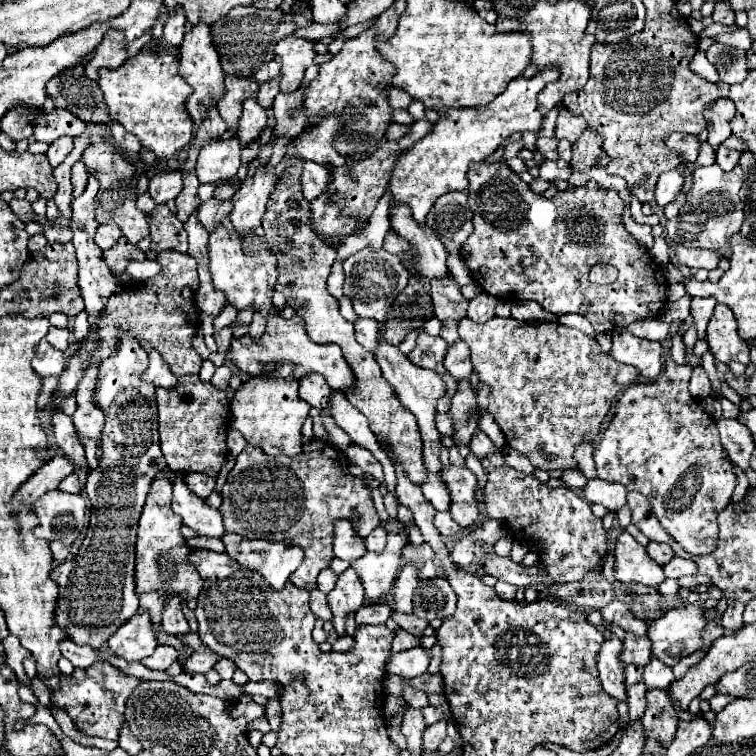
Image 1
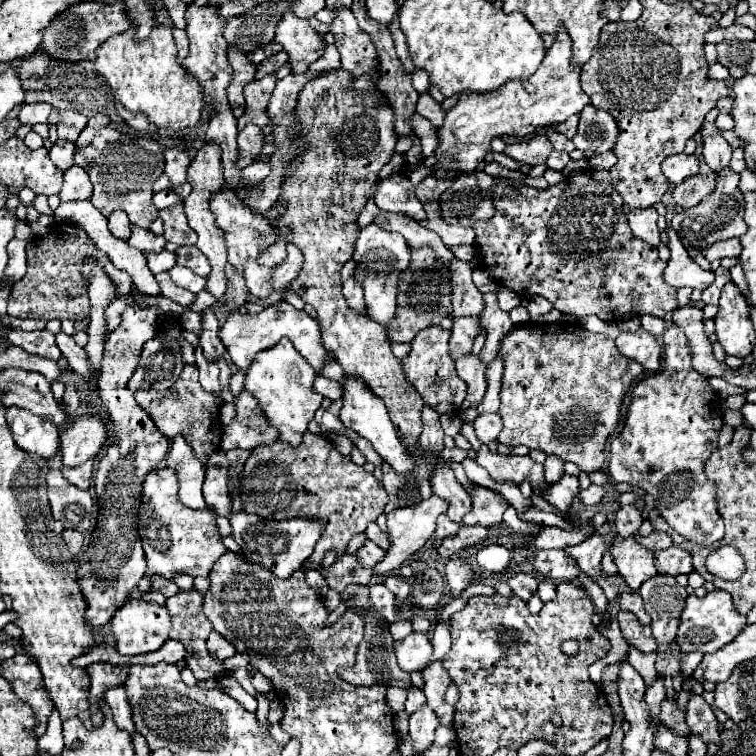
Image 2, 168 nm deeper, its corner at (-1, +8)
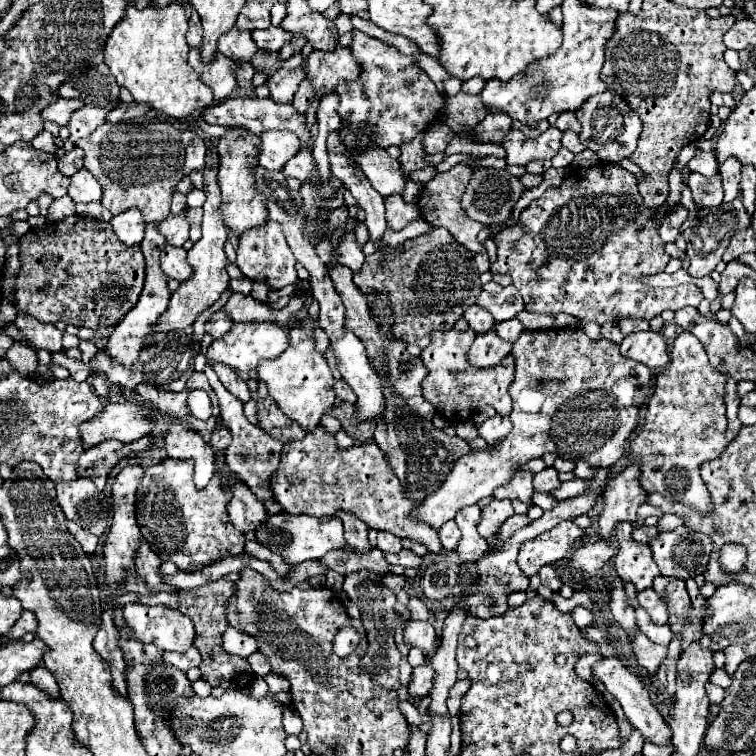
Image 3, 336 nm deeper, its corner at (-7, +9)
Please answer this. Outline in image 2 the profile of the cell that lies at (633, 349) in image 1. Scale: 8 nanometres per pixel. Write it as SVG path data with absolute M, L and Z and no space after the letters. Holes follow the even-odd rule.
M639 327L637 331L621 331L619 337L615 339L615 345L621 351L621 355L641 363L645 371L655 373L659 369L661 345L645 329Z

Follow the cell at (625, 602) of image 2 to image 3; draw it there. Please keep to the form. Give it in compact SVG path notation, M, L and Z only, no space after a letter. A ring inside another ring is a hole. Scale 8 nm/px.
M647 590L647 592L639 592L639 604L649 612L651 620L655 620L655 624L667 624L669 612L667 612L667 602L655 592L655 590Z

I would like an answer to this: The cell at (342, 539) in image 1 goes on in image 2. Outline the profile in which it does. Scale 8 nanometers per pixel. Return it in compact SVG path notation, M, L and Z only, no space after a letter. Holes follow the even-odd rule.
M365 541L363 543L363 547L355 553L355 557L357 557L357 561L363 565L363 567L373 567L377 561L381 561L381 557L385 555L385 551L381 549L381 547L377 547L377 545L373 545L373 541Z

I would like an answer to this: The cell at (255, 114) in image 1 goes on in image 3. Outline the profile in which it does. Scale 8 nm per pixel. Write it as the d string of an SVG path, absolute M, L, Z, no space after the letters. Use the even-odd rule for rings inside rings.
M293 54L289 60L283 62L283 68L267 80L271 98L279 104L291 104L293 94L297 92L297 86L305 78L305 74L307 74L307 64L303 60L303 54Z

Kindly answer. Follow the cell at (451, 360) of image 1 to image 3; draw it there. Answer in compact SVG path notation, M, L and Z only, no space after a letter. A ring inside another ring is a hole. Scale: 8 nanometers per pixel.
M477 304L471 306L471 308L467 308L467 312L463 316L469 322L471 330L475 330L477 334L479 332L487 332L487 328L493 328L495 326L493 316L483 306L477 306Z

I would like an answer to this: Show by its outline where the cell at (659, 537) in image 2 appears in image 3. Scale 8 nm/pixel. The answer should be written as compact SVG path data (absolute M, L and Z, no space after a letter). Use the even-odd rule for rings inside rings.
M641 526L641 528L635 528L633 530L633 540L635 542L643 542L643 544L647 544L651 538L655 538L659 534L659 530L655 528L655 526Z

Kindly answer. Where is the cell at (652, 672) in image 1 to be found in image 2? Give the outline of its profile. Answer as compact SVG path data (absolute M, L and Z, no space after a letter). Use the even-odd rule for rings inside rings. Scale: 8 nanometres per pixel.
M657 575L641 585L639 595L643 597L645 611L651 615L657 655L667 655L669 645L677 635L679 615L685 605L687 591L675 581L673 575Z

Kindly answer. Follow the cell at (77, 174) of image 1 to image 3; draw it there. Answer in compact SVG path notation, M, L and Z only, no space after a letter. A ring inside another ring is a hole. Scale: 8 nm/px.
M79 170L71 176L69 196L73 202L101 202L101 184L89 170Z

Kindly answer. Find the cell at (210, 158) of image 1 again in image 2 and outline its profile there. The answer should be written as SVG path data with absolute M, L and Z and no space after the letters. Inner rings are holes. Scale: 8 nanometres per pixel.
M251 123L245 125L245 129L239 131L239 135L237 135L237 145L239 145L239 157L237 157L235 165L237 165L237 169L243 169L253 161L255 153L259 153L263 147L261 129Z

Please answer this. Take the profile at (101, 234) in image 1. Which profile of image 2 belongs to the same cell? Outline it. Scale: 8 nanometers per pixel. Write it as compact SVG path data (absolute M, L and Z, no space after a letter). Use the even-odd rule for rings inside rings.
M117 209L111 217L109 217L109 231L113 237L117 239L129 239L129 233L131 233L131 223L127 219L127 213Z

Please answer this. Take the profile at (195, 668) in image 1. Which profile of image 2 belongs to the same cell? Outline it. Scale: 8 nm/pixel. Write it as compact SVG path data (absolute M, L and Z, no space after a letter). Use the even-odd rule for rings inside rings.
M211 633L209 635L207 651L209 651L209 655L213 659L219 659L219 661L223 661L223 659L227 659L227 657L231 657L235 653L233 645L229 645L229 641L225 641L219 633Z

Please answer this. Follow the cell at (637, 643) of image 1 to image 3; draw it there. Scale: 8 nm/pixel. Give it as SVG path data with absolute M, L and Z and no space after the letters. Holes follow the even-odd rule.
M637 608L635 612L637 612L637 626L639 626L639 630L641 630L651 642L663 644L663 646L667 646L667 644L671 642L673 632L671 632L669 624L663 624L663 626L653 624L651 618L649 618L649 614L647 614L643 608Z

